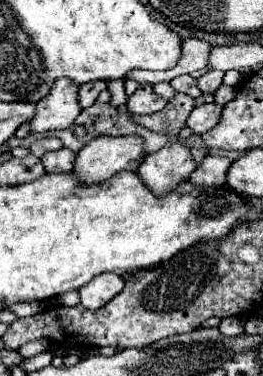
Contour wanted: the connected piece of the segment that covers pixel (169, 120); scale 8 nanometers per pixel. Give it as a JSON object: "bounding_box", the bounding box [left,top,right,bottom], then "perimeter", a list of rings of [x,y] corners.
{"bounding_box":[130,94,194,136],"perimeter":[[[176,94],[168,100],[166,108],[148,116],[130,116],[132,122],[166,136],[178,136],[178,132],[186,126],[186,118],[194,108],[194,100],[188,94]]]}

